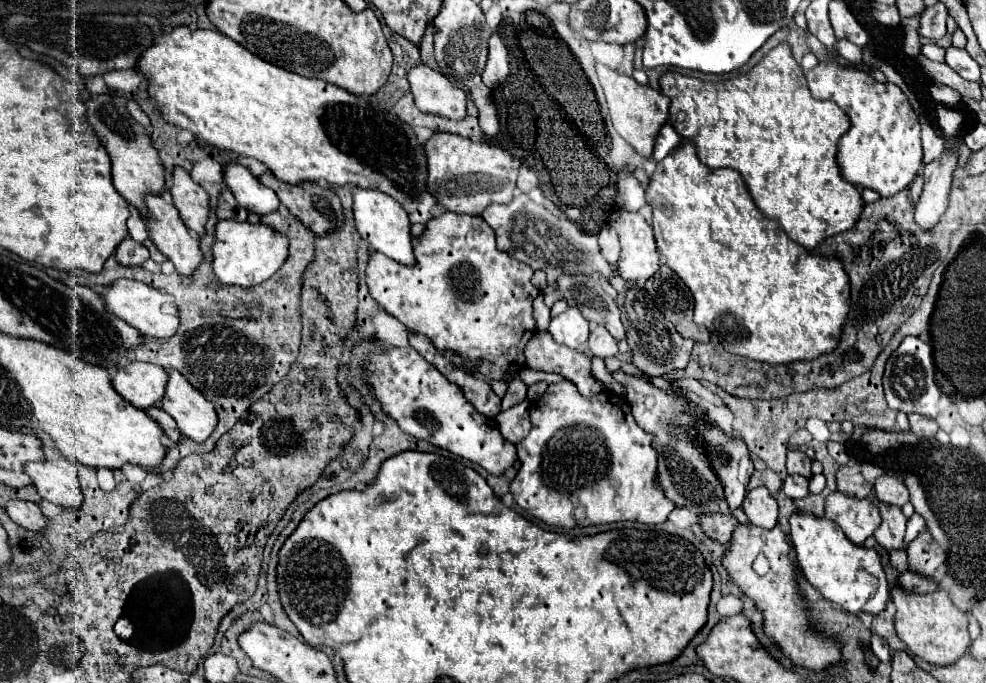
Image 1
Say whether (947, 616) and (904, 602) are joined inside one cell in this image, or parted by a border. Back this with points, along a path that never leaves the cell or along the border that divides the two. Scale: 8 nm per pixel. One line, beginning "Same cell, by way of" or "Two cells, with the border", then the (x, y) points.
Same cell, by way of (909, 619)

